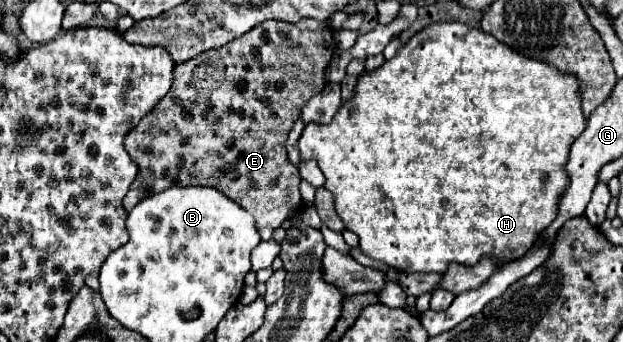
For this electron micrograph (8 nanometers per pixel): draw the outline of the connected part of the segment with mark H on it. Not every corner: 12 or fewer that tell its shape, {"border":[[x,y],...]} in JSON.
{"border":[[431,24],[299,138],[359,248],[523,258],[575,74]]}

